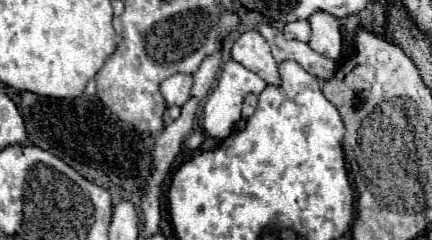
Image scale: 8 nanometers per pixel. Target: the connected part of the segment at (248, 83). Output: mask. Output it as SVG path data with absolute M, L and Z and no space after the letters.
M227 61L221 69L221 77L217 81L217 87L207 97L207 103L205 103L205 109L203 109L203 129L205 129L205 133L211 135L211 137L219 137L219 139L229 137L235 123L241 119L243 99L249 93L261 93L265 87L267 87L267 83L263 83L263 79L259 79L259 75L255 75L253 71L247 71L243 65L239 65L235 61Z

